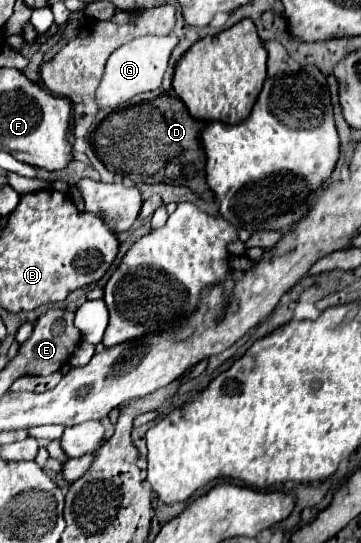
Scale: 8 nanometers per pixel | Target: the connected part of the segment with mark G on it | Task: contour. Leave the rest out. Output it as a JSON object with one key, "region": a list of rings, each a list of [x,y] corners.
{"region":[[[146,35],[146,37],[132,39],[130,43],[118,47],[110,55],[106,69],[104,69],[104,77],[96,89],[98,107],[102,107],[102,109],[104,107],[120,107],[122,103],[128,103],[138,93],[158,89],[162,83],[162,75],[168,67],[170,53],[176,45],[178,45],[178,37],[174,37],[174,35],[164,35],[164,37]]]}

